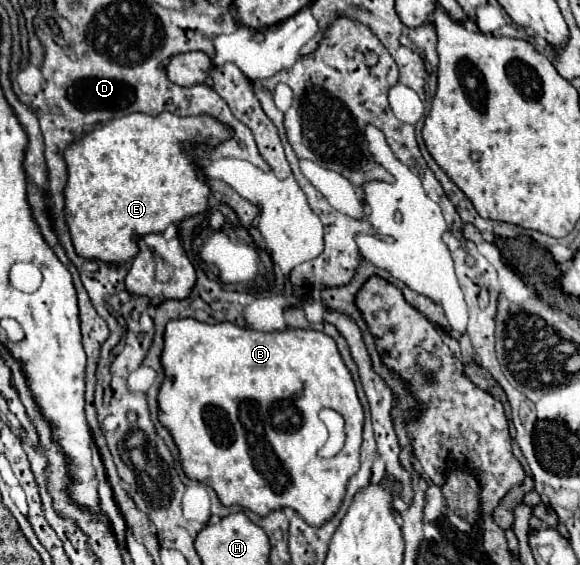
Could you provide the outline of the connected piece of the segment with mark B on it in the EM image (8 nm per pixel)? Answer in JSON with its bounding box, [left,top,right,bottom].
[158,319,364,525]

